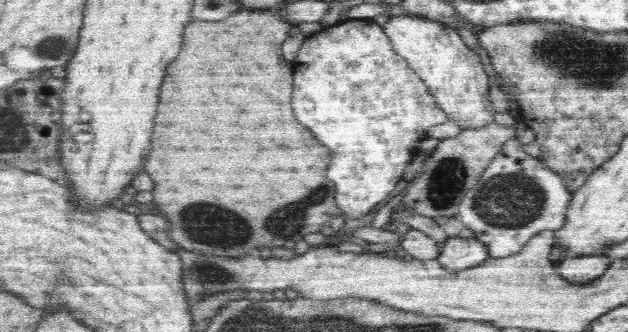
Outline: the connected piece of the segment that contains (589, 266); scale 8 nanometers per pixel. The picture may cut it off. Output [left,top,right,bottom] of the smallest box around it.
[555,255,612,284]

